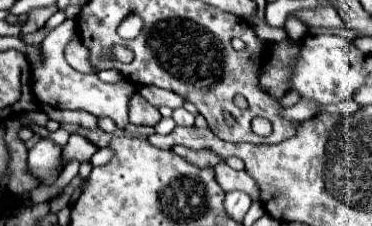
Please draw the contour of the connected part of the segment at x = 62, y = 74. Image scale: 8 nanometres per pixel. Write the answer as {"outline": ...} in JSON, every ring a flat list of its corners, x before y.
{"outline":[[66,19,42,41,42,59,32,63,32,73,34,73,32,81,34,81,36,99,46,101,48,105,58,109,84,109,96,117,110,117,116,121,120,129,124,129,128,125,128,95,136,91,134,83,126,79,118,83,104,83,98,79,98,75,84,75,72,69,64,57,64,49,70,43,70,39,76,35,78,35,76,21]]}

